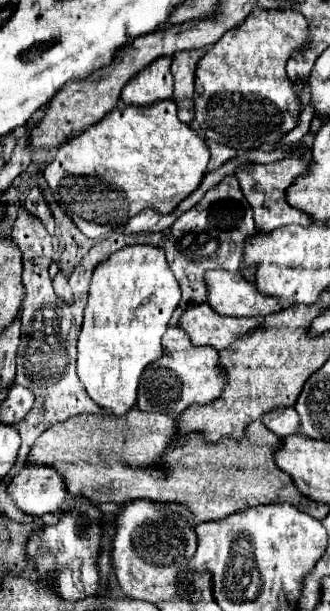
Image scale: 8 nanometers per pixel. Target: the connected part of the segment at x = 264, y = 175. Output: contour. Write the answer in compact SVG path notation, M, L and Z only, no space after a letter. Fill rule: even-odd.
M308 133L304 137L306 141L306 151L302 153L302 157L286 157L282 161L276 161L272 165L258 165L254 167L254 171L246 173L246 171L238 171L236 173L236 179L242 187L242 193L246 195L250 207L254 209L254 221L256 221L256 229L260 233L270 233L272 229L276 227L282 227L282 225L290 225L290 223L298 223L298 225L310 225L312 219L302 215L302 211L294 211L288 203L286 203L286 195L284 195L284 189L292 183L294 177L298 177L302 171L306 171L308 167L308 161L310 161L310 147L312 147L312 141L314 141L314 135Z

